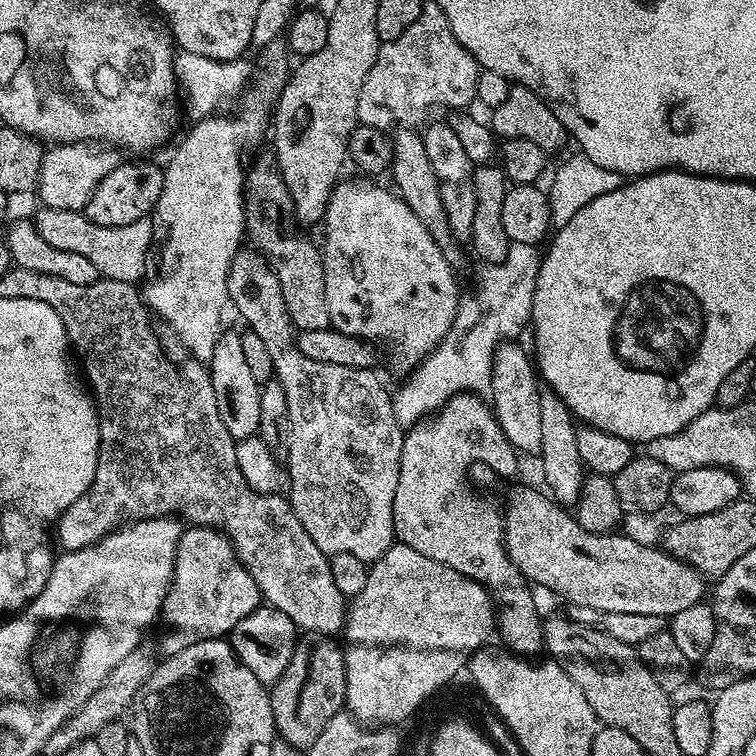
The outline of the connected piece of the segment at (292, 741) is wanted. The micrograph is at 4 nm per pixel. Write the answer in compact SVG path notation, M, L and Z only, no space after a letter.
M304 634L297 639L286 670L271 685L276 735L290 746L306 750L326 730L326 722L344 707L344 648L331 636Z

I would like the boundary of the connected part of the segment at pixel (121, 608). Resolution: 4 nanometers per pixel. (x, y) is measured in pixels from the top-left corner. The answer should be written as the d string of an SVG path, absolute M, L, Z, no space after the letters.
M153 516L151 520L131 521L117 528L115 532L111 532L109 536L103 536L96 544L86 546L82 550L74 550L73 552L61 551L59 555L55 557L52 573L46 582L46 586L32 599L31 604L27 607L32 612L32 616L36 618L34 622L44 623L47 619L65 617L67 615L75 617L79 608L82 607L87 600L92 600L92 621L87 625L87 628L90 629L90 644L135 644L138 646L145 639L144 631L146 631L155 620L159 621L161 619L164 599L168 593L168 587L172 584L174 562L176 561L176 547L178 546L181 531L182 524L179 519L173 518L172 516Z

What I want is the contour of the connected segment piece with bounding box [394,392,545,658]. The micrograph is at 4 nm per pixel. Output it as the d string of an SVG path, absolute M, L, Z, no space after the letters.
M471 392L451 396L439 412L405 431L398 490L394 490L394 530L399 543L414 546L418 554L426 554L426 558L434 558L488 589L498 609L498 636L504 639L503 647L532 658L535 652L545 651L544 620L536 609L529 581L508 553L501 505L499 508L490 497L479 496L470 479L474 464L485 464L497 477L512 476L516 459L516 447L502 434L485 397Z

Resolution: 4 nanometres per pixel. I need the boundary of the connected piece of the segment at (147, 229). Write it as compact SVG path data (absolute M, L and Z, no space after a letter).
M41 207L40 213L34 216L34 223L38 234L50 242L50 246L58 250L70 250L70 254L82 254L99 270L105 280L117 280L127 284L136 284L138 278L128 272L128 236L136 240L132 244L132 252L140 256L136 260L136 268L144 272L148 268L148 260L144 255L152 244L152 220L145 218L138 222L130 222L130 226L98 226L98 222L90 222L90 218L83 212L74 210L54 210Z

